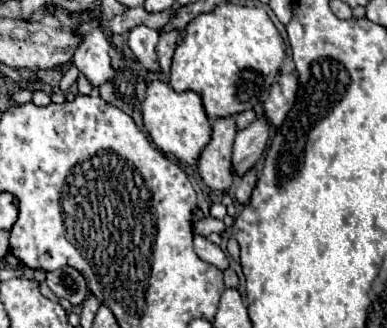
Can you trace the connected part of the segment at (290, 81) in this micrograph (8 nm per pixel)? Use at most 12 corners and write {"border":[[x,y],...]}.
{"border":[[281,74],[269,90],[263,114],[281,126],[295,102],[297,78]]}

